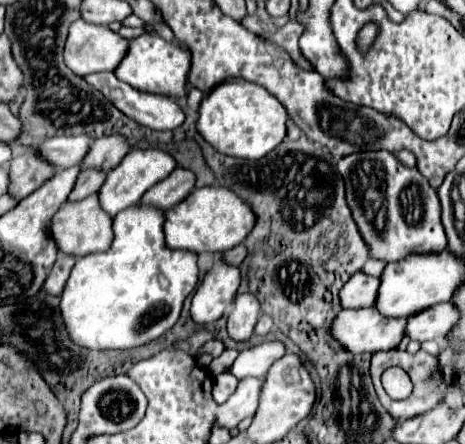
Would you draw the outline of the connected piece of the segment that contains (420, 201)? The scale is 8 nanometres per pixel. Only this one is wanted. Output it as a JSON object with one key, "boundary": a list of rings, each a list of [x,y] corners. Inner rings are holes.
{"boundary":[[[356,152],[344,156],[338,162],[338,170],[346,182],[346,198],[352,210],[352,216],[370,246],[374,258],[384,262],[398,262],[414,252],[440,252],[446,248],[446,234],[440,222],[440,200],[428,180],[418,172],[418,168],[404,166],[392,152]]]}

